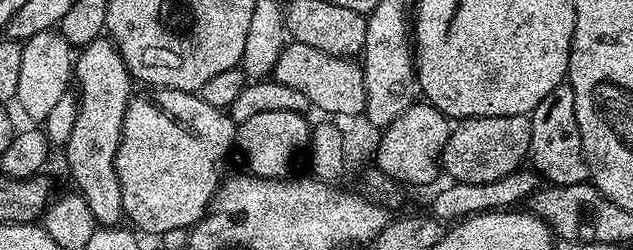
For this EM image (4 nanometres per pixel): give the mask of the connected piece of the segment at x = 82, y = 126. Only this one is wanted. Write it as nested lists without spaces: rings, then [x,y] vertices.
[[[107,36],[95,38],[75,55],[74,78],[76,82],[80,81],[78,120],[74,120],[74,132],[70,132],[70,140],[63,147],[62,154],[68,161],[68,174],[76,185],[73,187],[90,204],[90,212],[94,212],[97,224],[118,226],[125,212],[116,171],[116,153],[120,147],[128,101],[134,93],[134,79],[118,48]]]

